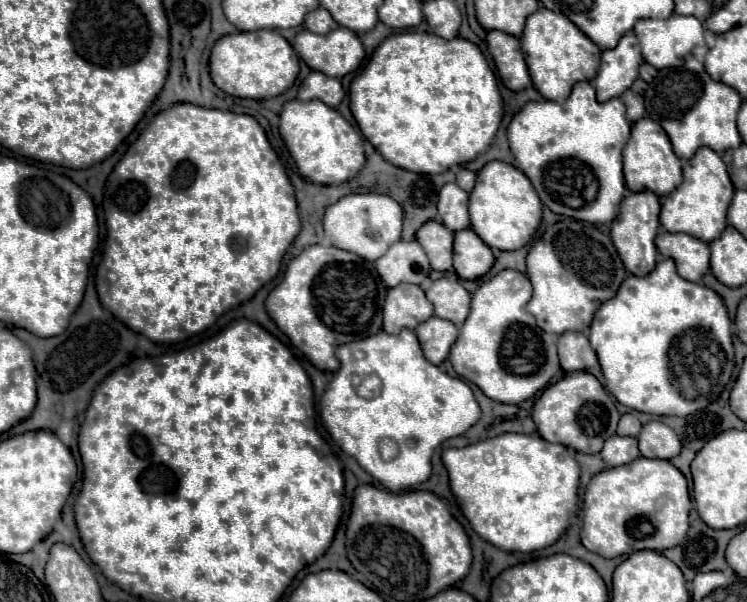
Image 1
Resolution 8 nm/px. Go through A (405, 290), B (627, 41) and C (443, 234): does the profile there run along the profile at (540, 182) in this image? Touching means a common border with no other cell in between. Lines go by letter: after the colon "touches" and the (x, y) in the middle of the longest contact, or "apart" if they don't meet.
A: apart
B: touches (608, 100)
C: apart

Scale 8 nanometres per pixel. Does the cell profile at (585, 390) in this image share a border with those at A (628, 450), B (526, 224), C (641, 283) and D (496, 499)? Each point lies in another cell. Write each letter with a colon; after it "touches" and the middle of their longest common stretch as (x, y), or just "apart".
A: touches (605, 442)
B: apart
C: touches (609, 392)
D: touches (555, 442)

